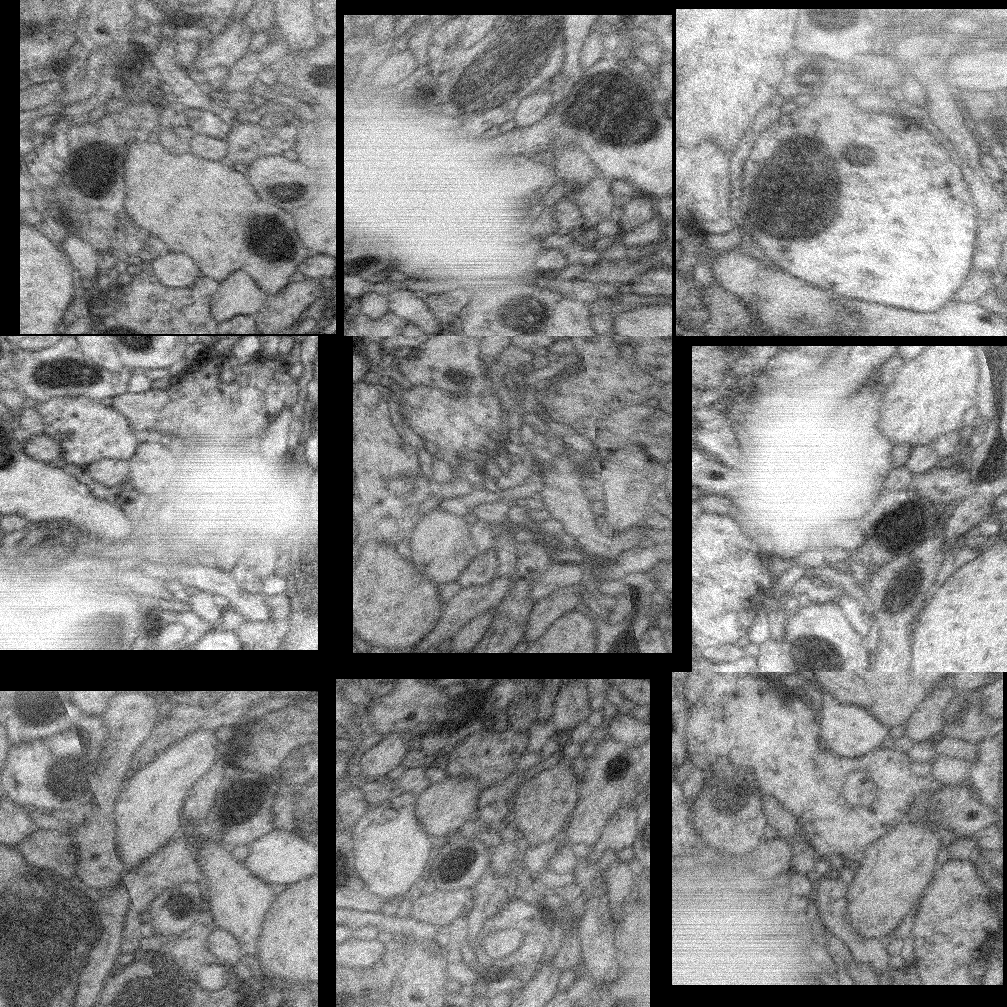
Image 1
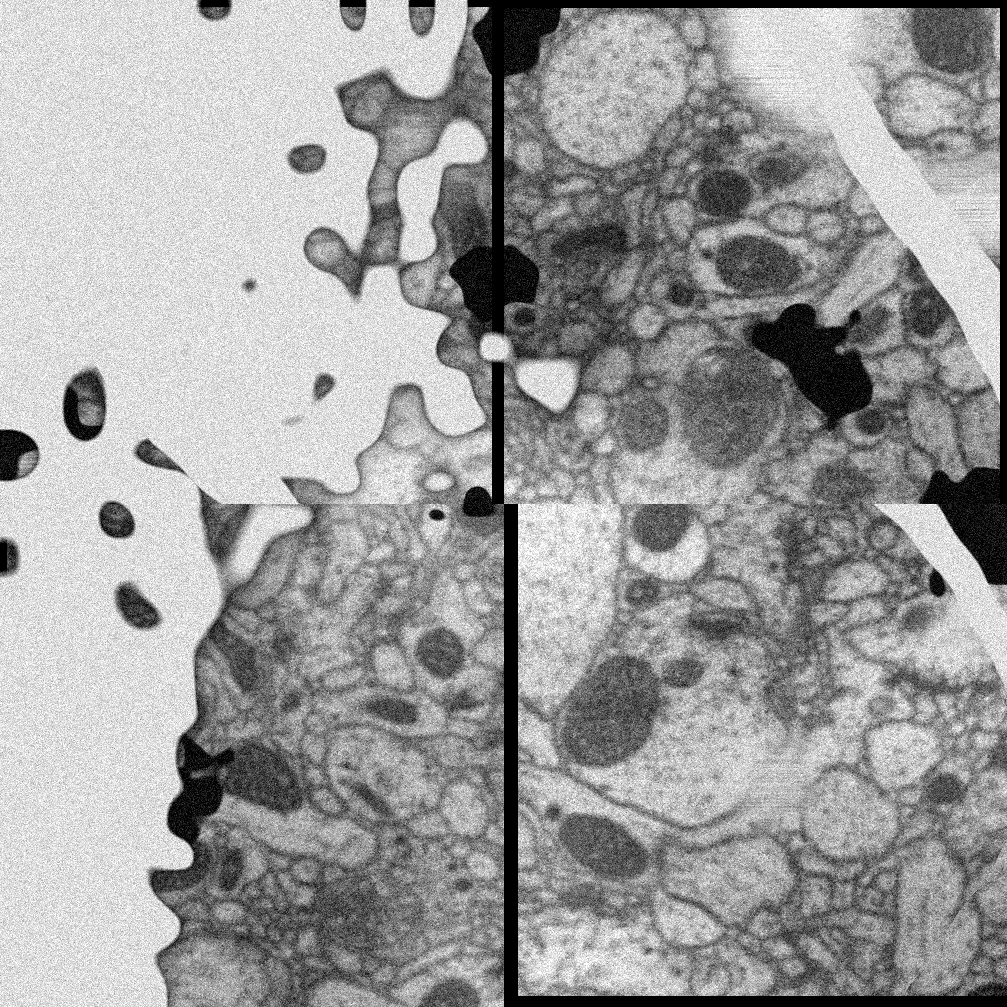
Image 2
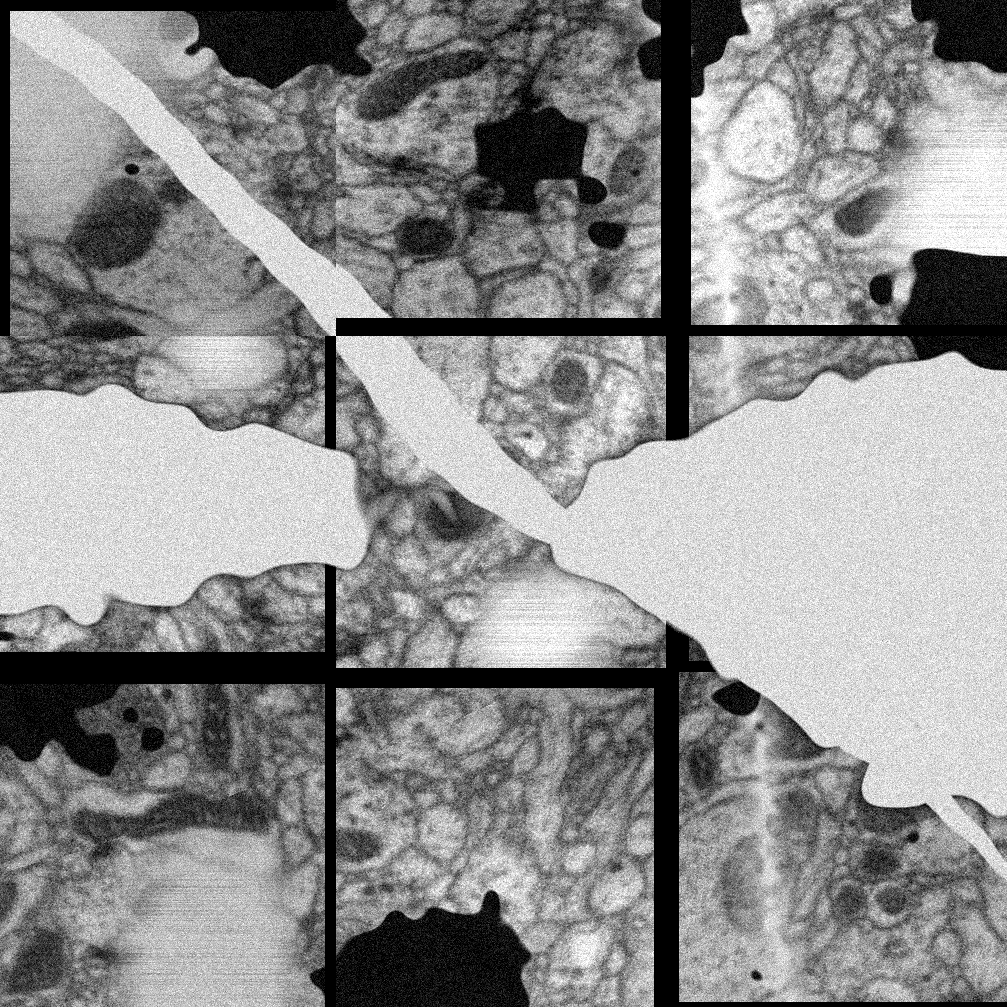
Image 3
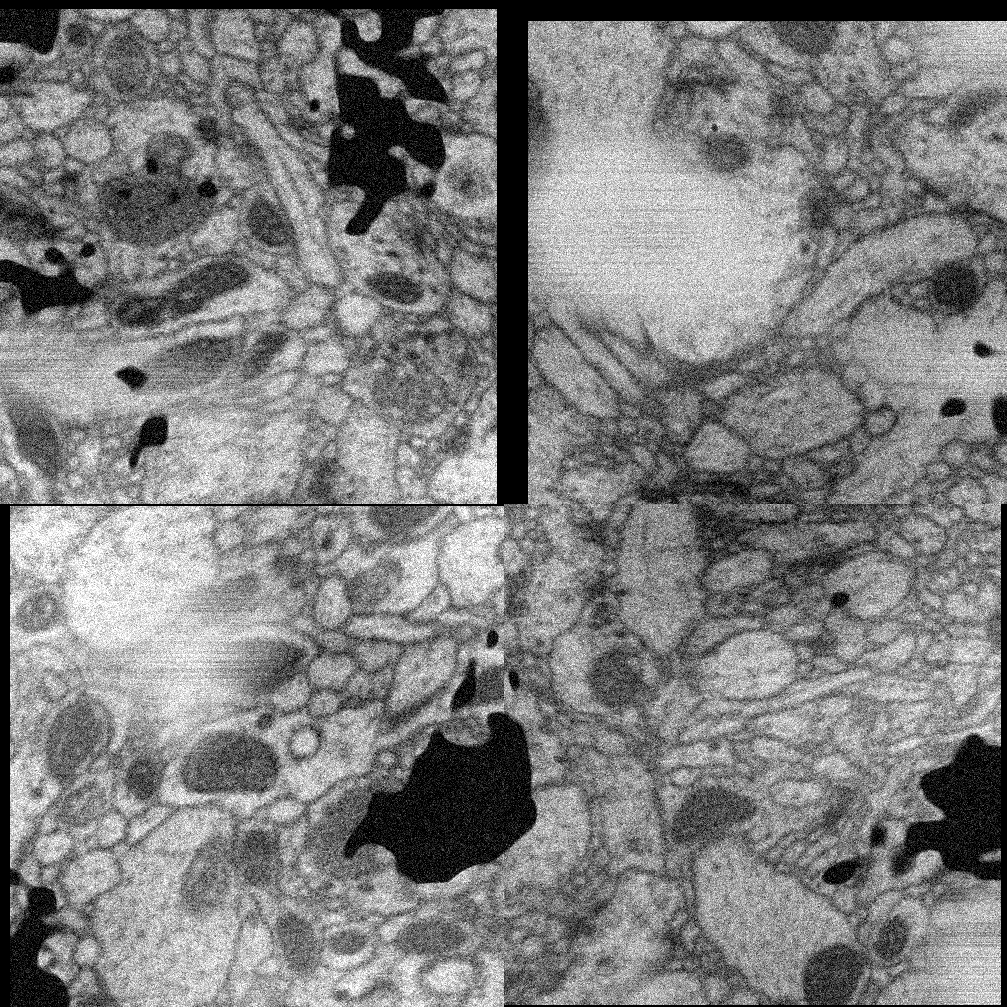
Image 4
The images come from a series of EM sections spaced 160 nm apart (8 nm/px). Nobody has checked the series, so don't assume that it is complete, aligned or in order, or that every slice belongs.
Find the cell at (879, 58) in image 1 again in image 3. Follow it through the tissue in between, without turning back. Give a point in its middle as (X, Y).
(259, 111)

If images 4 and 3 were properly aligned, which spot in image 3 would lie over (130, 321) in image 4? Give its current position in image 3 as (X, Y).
(131, 843)

